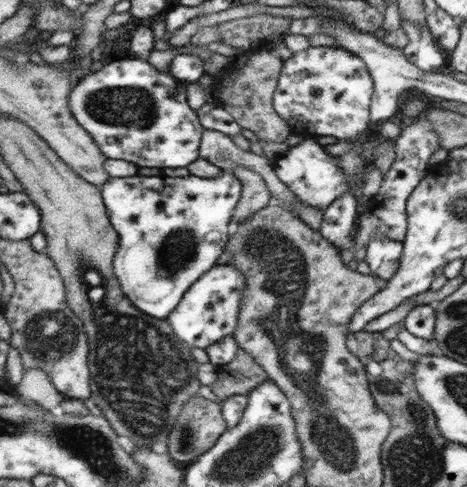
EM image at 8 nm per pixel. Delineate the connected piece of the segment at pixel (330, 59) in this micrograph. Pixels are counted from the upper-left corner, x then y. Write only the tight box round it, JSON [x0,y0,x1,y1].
[273,46,372,140]

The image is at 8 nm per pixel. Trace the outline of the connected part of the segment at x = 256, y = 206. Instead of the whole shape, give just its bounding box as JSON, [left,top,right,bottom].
[231,166,271,227]

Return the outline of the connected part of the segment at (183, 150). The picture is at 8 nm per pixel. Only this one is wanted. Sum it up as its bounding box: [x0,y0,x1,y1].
[67,55,204,170]

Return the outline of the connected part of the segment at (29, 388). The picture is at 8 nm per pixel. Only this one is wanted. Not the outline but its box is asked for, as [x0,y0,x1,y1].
[16,368,66,409]

